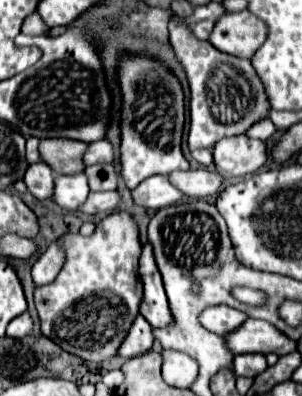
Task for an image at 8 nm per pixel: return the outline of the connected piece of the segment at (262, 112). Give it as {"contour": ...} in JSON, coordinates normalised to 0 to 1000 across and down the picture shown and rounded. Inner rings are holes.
{"contour":[[[566,45],[560,91],[566,91],[579,131],[586,131],[599,162],[606,162],[606,172],[619,182],[619,202],[626,202],[626,217],[632,217],[632,328],[626,328],[626,374],[632,379],[646,379],[646,374],[705,379],[705,369],[732,348],[811,338],[844,308],[858,308],[858,303],[891,293],[897,263],[891,263],[891,247],[884,247],[884,232],[877,232],[877,212],[851,192],[831,152],[745,136],[745,131],[719,126],[699,106],[652,101],[639,91],[632,71],[606,51],[593,56],[593,45]]]}

